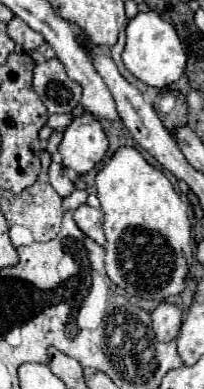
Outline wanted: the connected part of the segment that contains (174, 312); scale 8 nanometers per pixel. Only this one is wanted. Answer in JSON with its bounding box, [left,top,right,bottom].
[151,303,181,341]

